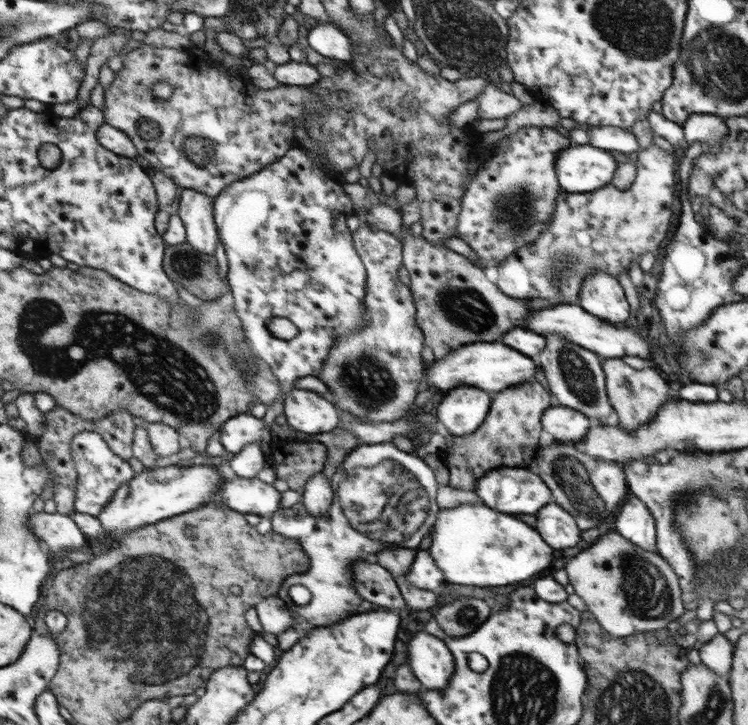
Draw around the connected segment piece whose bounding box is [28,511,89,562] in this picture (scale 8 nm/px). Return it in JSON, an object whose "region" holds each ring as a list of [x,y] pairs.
{"region":[[[35,512],[28,526],[46,541],[52,549],[54,558],[61,562],[67,559],[66,551],[89,544],[87,536],[84,536],[85,532],[78,526],[73,515]]]}

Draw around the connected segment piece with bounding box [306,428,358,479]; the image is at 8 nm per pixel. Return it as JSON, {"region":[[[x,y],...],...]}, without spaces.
{"region":[[[336,428],[336,430],[326,432],[326,434],[308,434],[306,439],[318,440],[318,442],[326,445],[327,460],[321,473],[328,479],[331,478],[334,472],[338,472],[338,468],[343,465],[343,460],[348,456],[348,452],[358,444],[358,442],[354,442],[354,436],[350,436],[350,432],[344,434],[344,436],[346,436],[346,440],[341,439],[342,430]]]}

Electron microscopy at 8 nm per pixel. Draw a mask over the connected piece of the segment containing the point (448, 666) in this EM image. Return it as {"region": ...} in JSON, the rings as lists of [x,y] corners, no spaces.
{"region":[[[426,631],[411,636],[408,642],[408,663],[424,690],[437,691],[449,688],[457,670],[453,652],[445,641]]]}

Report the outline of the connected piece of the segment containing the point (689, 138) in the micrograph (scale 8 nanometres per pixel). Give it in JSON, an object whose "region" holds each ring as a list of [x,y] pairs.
{"region":[[[693,113],[683,124],[682,130],[686,146],[702,142],[712,145],[714,142],[724,141],[729,136],[724,118],[706,113]]]}

